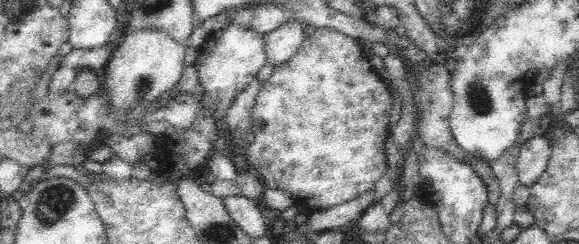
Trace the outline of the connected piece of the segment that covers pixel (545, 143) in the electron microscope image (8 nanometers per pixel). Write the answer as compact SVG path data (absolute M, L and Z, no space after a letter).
M537 133L526 140L519 148L519 156L515 162L519 183L531 186L545 172L550 154L551 143L548 135Z

